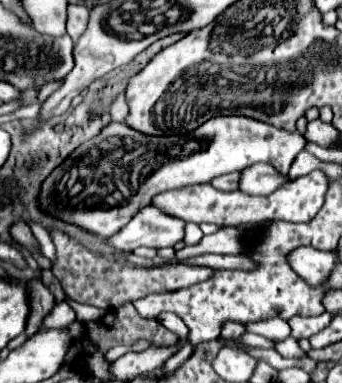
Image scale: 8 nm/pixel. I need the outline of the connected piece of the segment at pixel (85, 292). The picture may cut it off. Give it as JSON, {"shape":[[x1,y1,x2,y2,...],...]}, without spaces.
{"shape":[[50,228,50,238,56,246,56,260,52,264,52,274,62,282,62,288,66,290,66,296,80,302,90,304,104,310,120,308,124,302,132,302,138,298,144,298,152,292,172,292,180,290,198,282,208,280,214,270,200,268,200,266,164,266,164,268,138,268,130,264,118,264,112,260,112,256,98,256,88,252,80,242,70,238,66,232,58,228]]}

